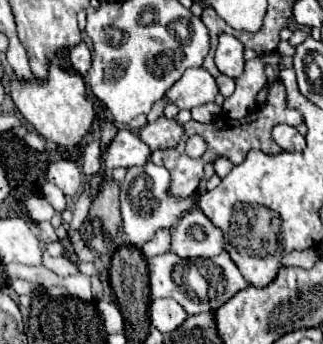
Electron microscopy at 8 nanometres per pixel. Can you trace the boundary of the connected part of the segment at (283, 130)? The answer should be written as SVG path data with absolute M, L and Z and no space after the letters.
M278 124L274 126L272 130L272 140L286 152L292 152L292 150L304 150L306 148L306 140L304 136L298 134L298 130L294 126L288 126L288 124Z

